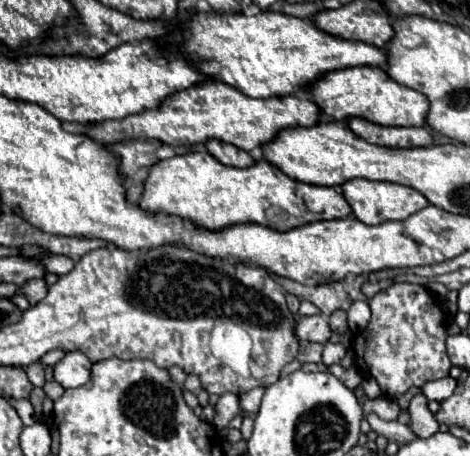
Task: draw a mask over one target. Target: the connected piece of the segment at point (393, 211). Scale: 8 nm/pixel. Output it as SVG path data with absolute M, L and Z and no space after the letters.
M353 178L353 180L347 180L345 184L341 184L341 192L343 192L345 200L349 202L349 206L353 208L353 214L357 216L357 220L361 220L363 224L405 220L413 212L429 206L427 198L423 194L419 194L417 190L401 186L401 184L391 184L391 182L371 182L365 178Z

